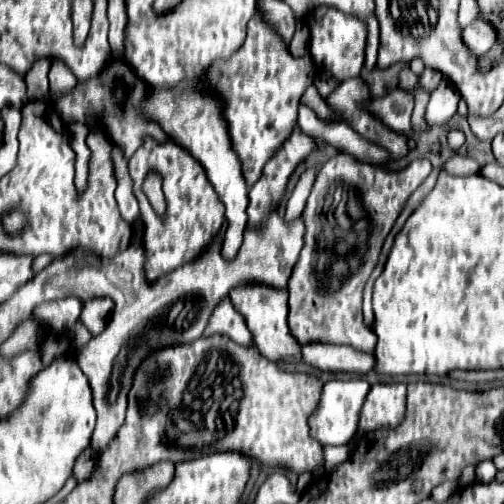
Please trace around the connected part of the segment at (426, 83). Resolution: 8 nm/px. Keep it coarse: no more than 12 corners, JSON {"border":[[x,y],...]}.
{"border":[[427,67],[419,81],[427,91],[441,83],[441,73]]}

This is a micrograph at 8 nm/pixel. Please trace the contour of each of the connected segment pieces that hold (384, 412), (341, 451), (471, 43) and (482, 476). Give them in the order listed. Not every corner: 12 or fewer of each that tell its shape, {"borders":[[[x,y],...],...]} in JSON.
{"borders":[[[377,383],[359,431],[393,429],[405,417],[405,383]],[[325,447],[325,469],[349,459],[349,447]],[[483,19],[463,29],[463,41],[475,55],[495,43],[495,31]],[[493,461],[477,467],[477,481],[491,483],[495,479]]]}

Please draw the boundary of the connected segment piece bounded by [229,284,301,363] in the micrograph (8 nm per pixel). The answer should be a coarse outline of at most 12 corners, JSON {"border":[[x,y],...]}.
{"border":[[244,285],[229,294],[269,361],[299,357],[287,291]]}

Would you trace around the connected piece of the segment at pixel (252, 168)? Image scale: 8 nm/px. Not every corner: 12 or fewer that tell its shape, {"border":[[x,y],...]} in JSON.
{"border":[[249,21],[233,77],[203,77],[225,97],[243,177],[257,181],[293,131],[313,59]]}

